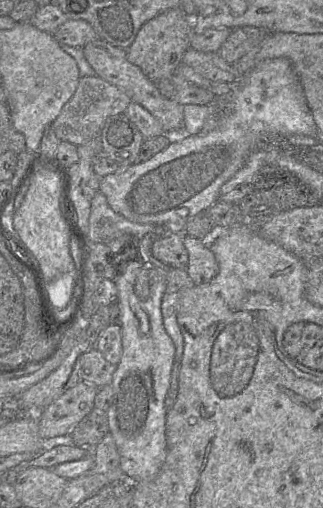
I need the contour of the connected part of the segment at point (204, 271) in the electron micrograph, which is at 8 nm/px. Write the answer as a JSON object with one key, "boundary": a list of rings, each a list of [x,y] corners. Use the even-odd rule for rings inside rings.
{"boundary":[[[185,236],[184,245],[188,251],[186,271],[192,284],[202,285],[210,282],[218,274],[219,266],[209,245],[191,236]]]}

